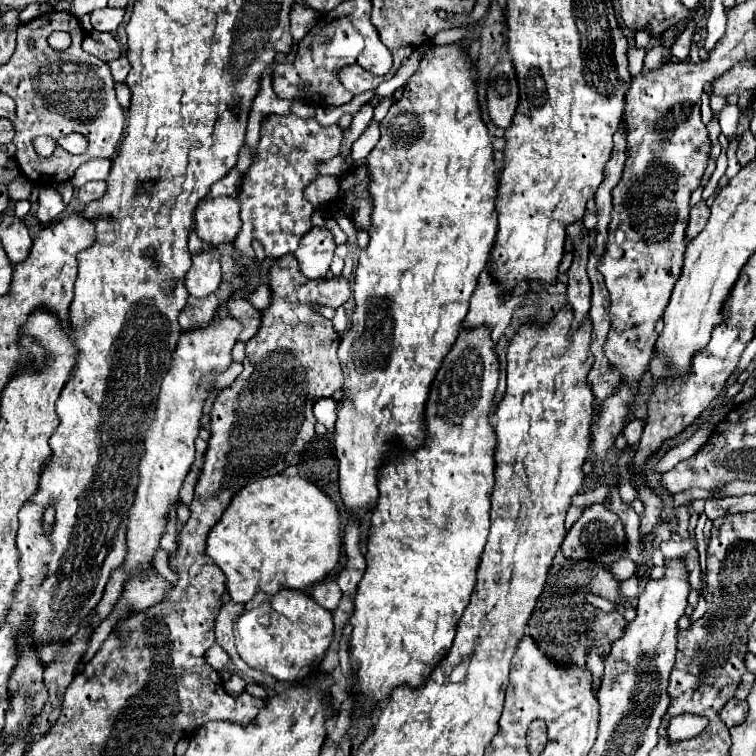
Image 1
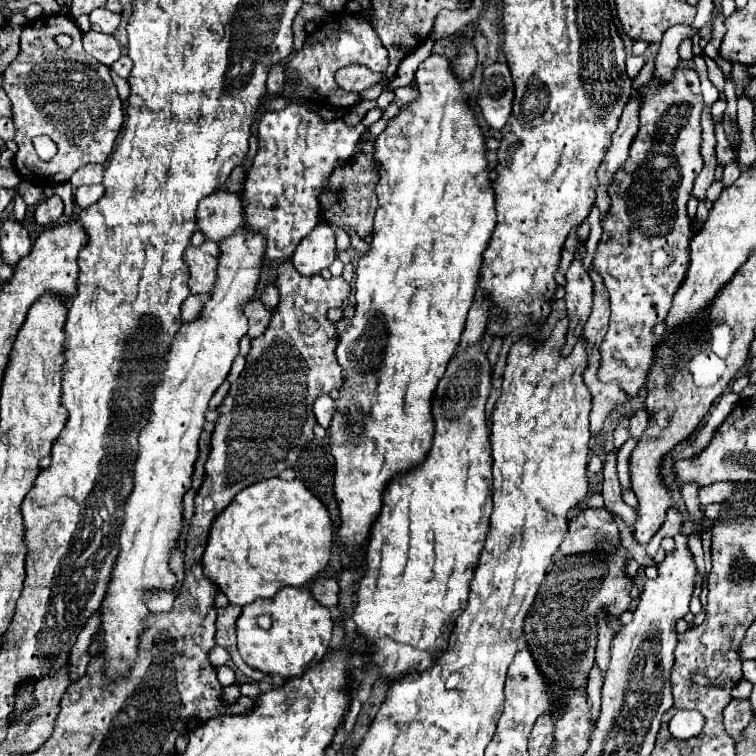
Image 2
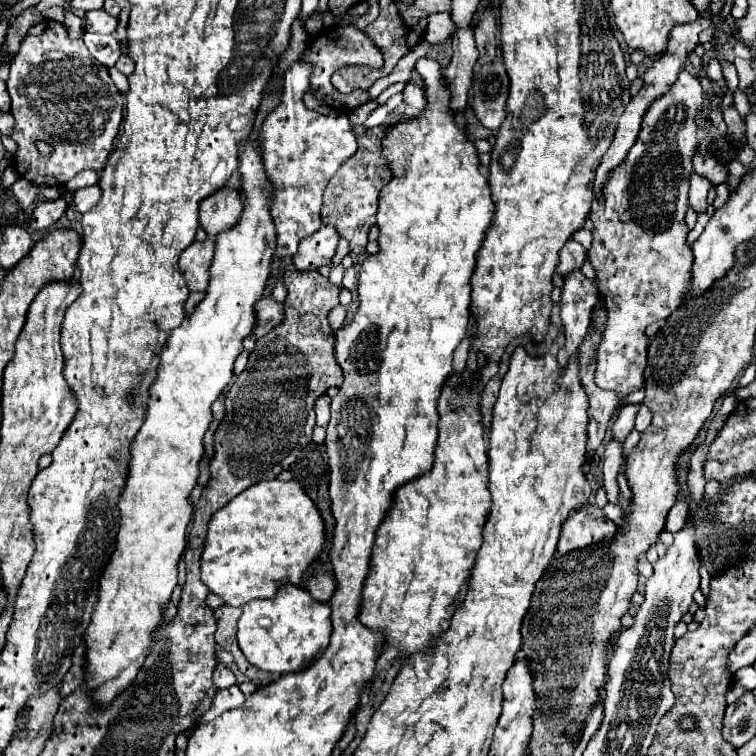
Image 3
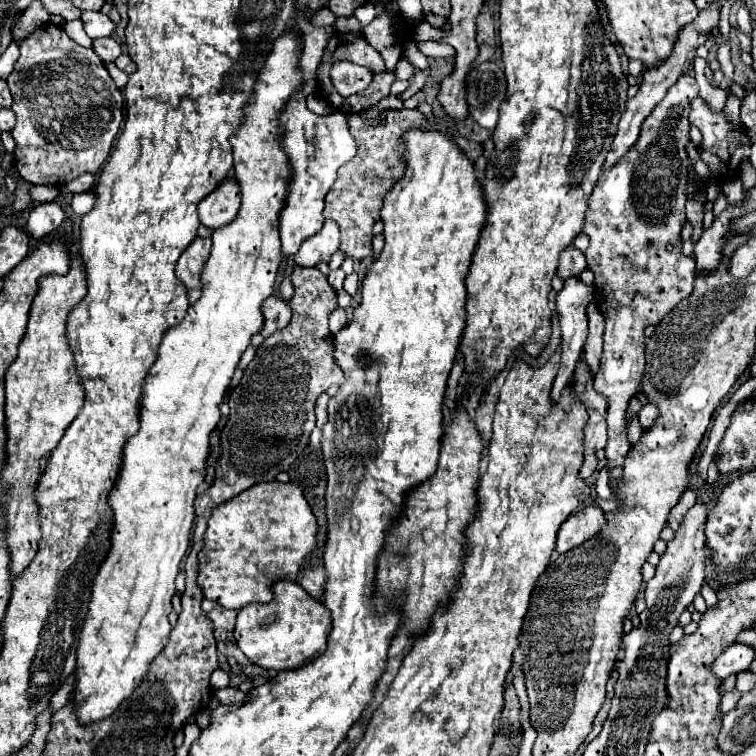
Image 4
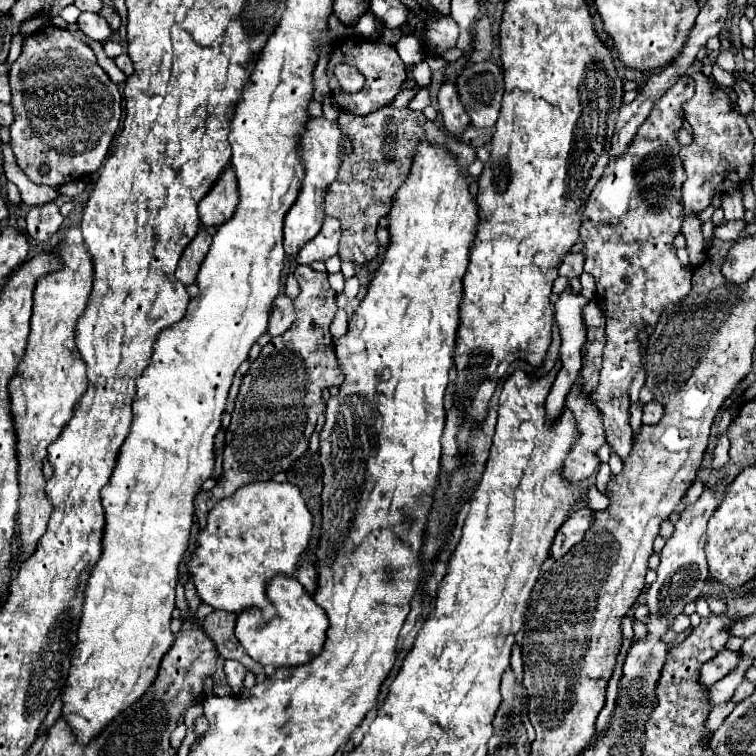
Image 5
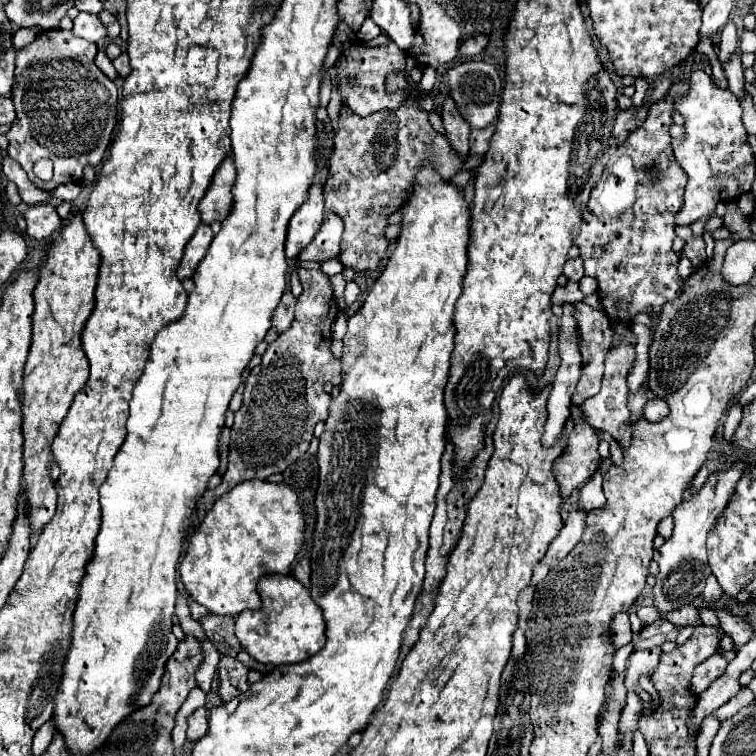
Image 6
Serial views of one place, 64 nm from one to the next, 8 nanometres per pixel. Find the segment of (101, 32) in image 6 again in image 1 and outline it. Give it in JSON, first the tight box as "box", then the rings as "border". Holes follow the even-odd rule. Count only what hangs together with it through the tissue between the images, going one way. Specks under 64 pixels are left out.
{"box":[90,8,124,34],"border":[[[104,8],[104,10],[96,10],[90,14],[92,18],[92,28],[98,32],[110,32],[114,34],[116,28],[120,26],[124,16],[124,10],[120,8]]]}

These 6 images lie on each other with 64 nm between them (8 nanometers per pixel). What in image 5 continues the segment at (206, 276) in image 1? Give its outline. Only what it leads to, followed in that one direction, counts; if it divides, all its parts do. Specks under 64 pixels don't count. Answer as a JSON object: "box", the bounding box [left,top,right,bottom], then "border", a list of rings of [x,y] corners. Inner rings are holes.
{"box":[176,228,212,286],"border":[[[202,228],[194,236],[194,240],[186,246],[186,250],[184,250],[184,254],[182,254],[180,262],[178,262],[178,270],[176,270],[176,278],[184,286],[188,286],[188,284],[192,284],[196,280],[196,272],[198,272],[204,256],[210,250],[210,242],[212,242],[212,236]]]}

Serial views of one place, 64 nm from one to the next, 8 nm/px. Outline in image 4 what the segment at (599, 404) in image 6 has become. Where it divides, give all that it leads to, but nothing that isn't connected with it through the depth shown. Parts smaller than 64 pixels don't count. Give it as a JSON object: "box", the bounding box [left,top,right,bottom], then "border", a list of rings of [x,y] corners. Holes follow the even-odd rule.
{"box":[582,76,698,470],"border":[[[680,76],[678,82],[670,88],[664,100],[652,110],[652,114],[644,120],[640,136],[630,152],[616,166],[602,172],[592,196],[588,198],[588,210],[582,232],[590,238],[590,246],[584,252],[588,270],[594,272],[594,296],[600,312],[606,318],[604,330],[604,352],[600,370],[594,378],[594,390],[604,396],[608,404],[608,446],[606,446],[606,468],[612,470],[624,464],[624,458],[630,450],[630,442],[626,436],[626,410],[634,392],[640,388],[640,380],[644,374],[644,328],[656,326],[680,300],[688,298],[692,292],[696,262],[692,258],[682,256],[680,232],[686,224],[684,214],[684,184],[688,182],[688,152],[686,144],[690,140],[688,134],[688,112],[690,100],[698,94],[698,84],[694,76]]]}

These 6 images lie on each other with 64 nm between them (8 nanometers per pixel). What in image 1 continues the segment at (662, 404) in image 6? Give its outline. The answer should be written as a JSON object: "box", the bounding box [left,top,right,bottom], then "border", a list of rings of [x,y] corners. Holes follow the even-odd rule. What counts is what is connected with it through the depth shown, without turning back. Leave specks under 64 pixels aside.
{"box":[624,418,644,446],"border":[[[634,418],[626,424],[624,428],[624,436],[628,440],[628,446],[636,446],[640,442],[640,436],[642,436],[642,428],[644,428],[644,420],[642,418]]]}

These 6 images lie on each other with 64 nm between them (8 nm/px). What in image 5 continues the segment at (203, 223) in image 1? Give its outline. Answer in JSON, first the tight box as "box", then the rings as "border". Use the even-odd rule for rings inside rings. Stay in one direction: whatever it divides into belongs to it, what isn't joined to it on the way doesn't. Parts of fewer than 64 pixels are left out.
{"box":[198,166,238,226],"border":[[[232,166],[220,174],[214,188],[200,200],[198,214],[204,226],[220,226],[224,224],[238,204],[238,192],[236,192],[236,174]]]}

